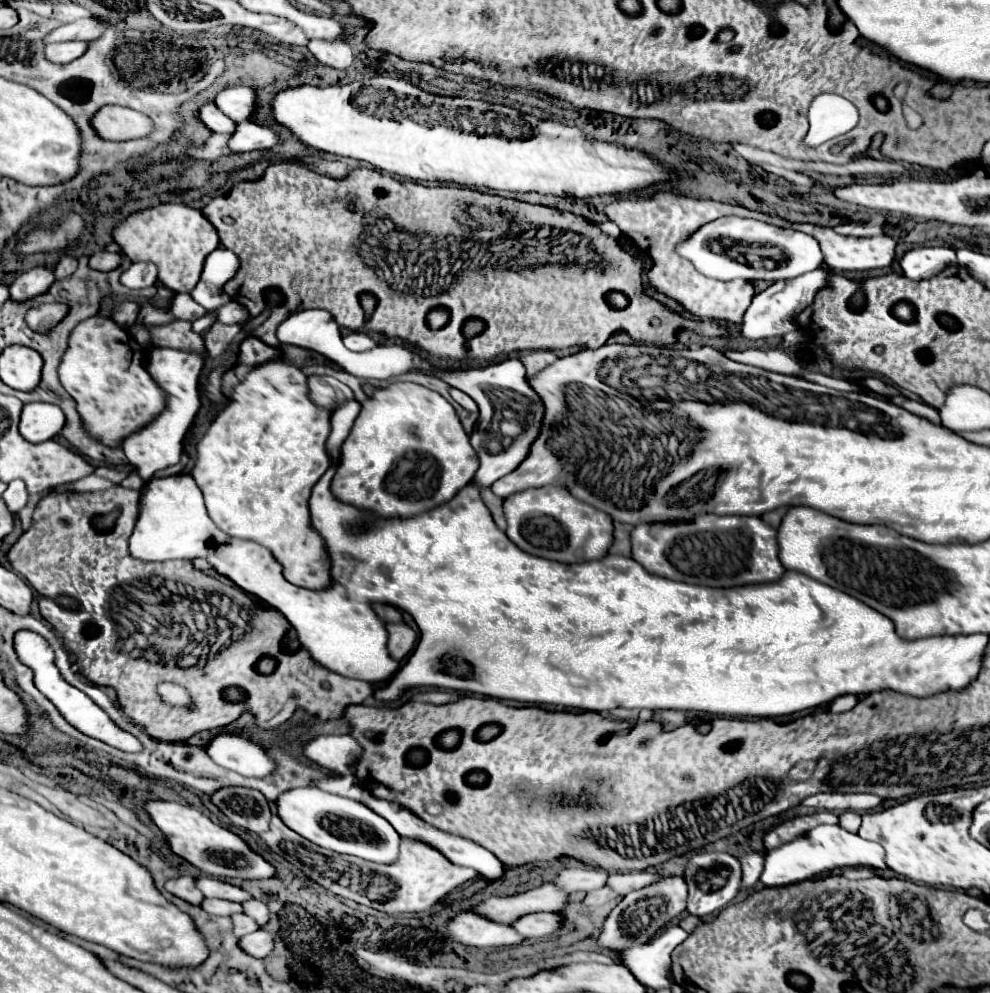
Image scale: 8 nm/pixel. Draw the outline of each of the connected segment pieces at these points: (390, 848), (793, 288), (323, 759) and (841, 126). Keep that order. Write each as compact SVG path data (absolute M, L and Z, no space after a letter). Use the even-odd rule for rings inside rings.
M305 786L279 794L275 806L277 806L277 816L293 832L297 832L299 836L311 840L321 848L335 850L339 854L351 854L371 862L389 864L397 860L401 836L393 830L393 826L385 818L381 818L361 802L323 792L315 786Z
M817 268L813 272L807 272L803 276L797 276L797 278L791 278L791 280L779 280L779 282L773 282L767 290L759 292L751 306L747 308L745 312L745 320L741 322L741 336L747 338L747 340L759 340L759 338L773 338L773 336L781 336L789 330L795 330L797 324L795 324L795 316L807 308L815 294L825 286L825 270L823 268Z
M319 736L305 746L307 758L311 758L315 764L319 764L319 766L323 766L323 768L327 768L329 772L335 772L335 774L345 774L345 768L353 766L359 752L361 752L361 748L357 746L357 742L353 742L351 736Z
M821 94L809 108L811 126L807 136L803 138L803 144L809 148L817 148L825 140L849 132L858 121L858 110L849 100L837 94Z

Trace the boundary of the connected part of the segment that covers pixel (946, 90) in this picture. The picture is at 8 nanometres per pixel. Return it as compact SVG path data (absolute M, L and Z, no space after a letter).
M937 82L937 84L929 90L929 94L931 94L933 98L949 98L951 92L953 92L953 86L947 84L947 82Z

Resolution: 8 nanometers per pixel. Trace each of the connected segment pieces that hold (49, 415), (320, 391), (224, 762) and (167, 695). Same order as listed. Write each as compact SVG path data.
M33 402L23 406L19 434L31 444L39 444L55 438L57 432L63 428L63 424L65 424L65 416L59 406Z
M309 376L309 388L311 388L313 400L321 406L337 408L343 402L353 400L351 388L331 376Z
M219 732L205 746L209 758L241 776L265 778L275 772L275 760L269 752L251 738L237 732Z
M161 682L157 686L157 694L161 696L161 700L169 706L179 706L179 708L189 708L189 704L193 704L191 700L191 694L179 686L179 684L173 684L173 682Z

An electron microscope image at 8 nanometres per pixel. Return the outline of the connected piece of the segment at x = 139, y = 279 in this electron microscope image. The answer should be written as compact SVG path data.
M133 262L121 276L119 282L127 288L147 288L153 286L157 280L157 268L153 262Z

